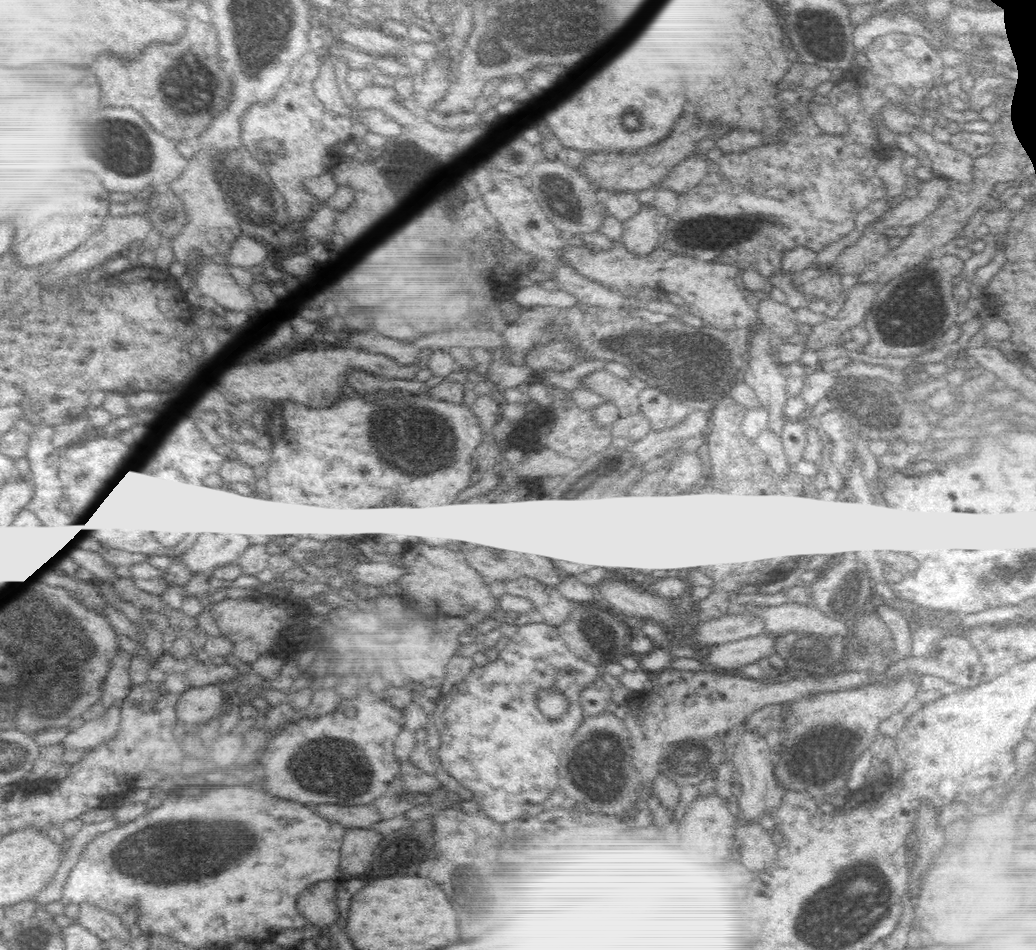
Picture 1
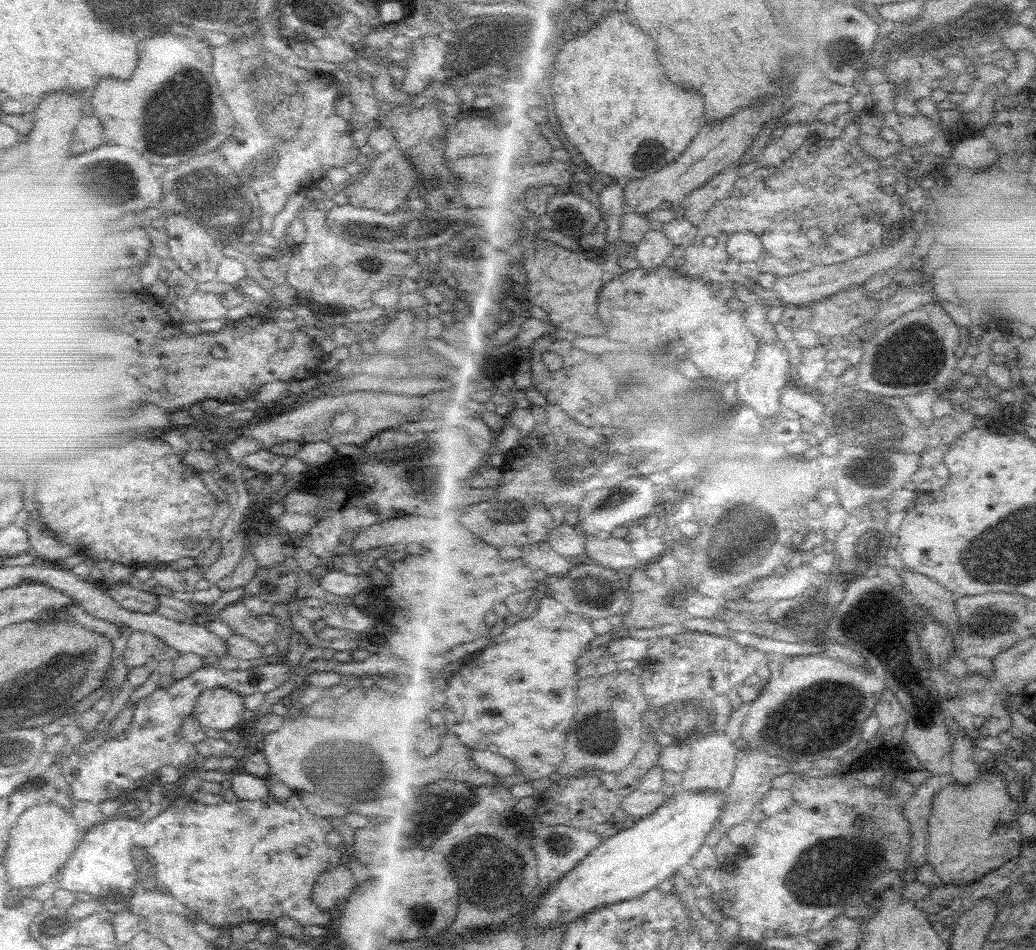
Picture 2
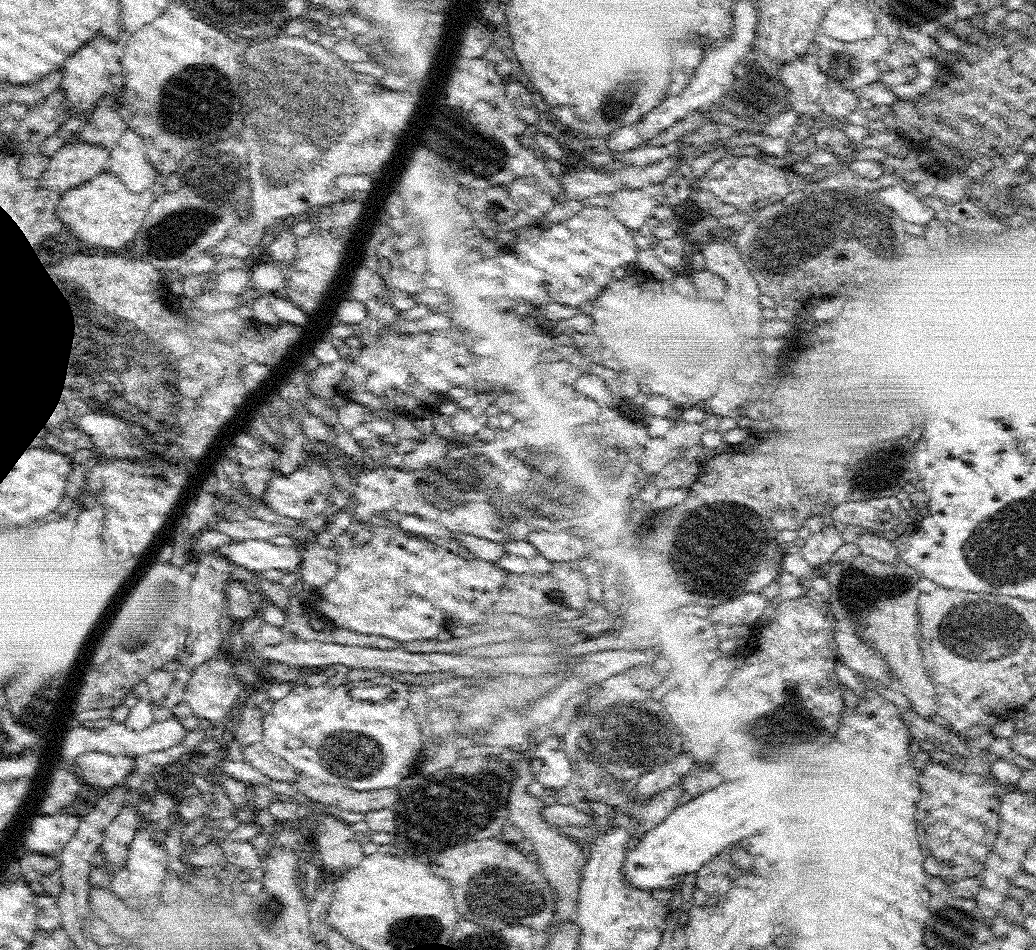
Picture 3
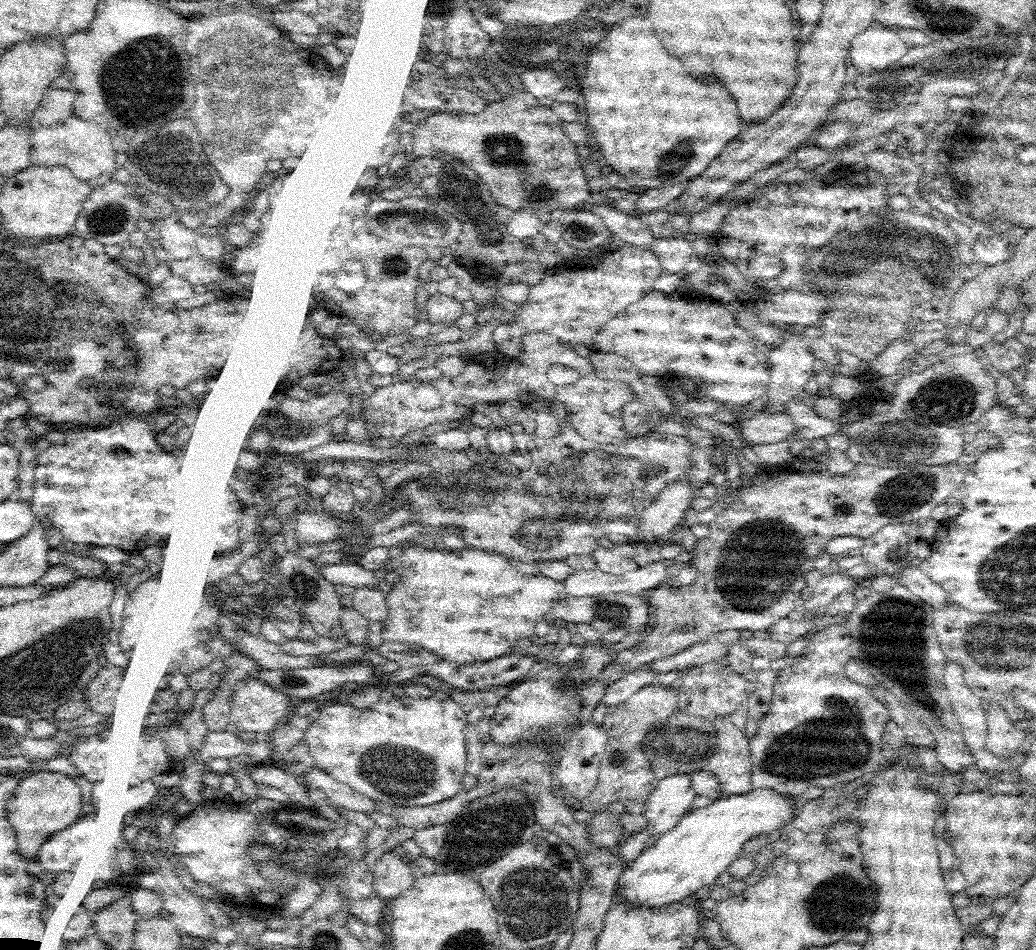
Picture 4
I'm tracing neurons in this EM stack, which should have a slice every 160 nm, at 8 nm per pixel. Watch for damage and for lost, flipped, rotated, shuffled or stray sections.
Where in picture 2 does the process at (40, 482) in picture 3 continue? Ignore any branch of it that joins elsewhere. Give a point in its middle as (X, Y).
(0, 505)

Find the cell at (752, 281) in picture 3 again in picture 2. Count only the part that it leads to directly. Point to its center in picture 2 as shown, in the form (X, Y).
(760, 388)

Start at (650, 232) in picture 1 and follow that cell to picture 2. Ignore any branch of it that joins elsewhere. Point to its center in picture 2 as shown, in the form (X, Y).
(651, 253)

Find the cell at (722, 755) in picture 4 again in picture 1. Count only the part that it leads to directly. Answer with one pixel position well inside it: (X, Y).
(707, 832)

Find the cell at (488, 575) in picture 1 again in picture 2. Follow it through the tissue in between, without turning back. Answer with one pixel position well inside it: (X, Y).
(560, 462)

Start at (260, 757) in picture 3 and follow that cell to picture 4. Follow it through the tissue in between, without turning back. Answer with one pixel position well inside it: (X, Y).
(343, 795)

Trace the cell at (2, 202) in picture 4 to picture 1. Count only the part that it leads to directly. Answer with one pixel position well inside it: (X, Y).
(57, 220)

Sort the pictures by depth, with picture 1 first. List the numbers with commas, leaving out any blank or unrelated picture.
1, 2, 4, 3

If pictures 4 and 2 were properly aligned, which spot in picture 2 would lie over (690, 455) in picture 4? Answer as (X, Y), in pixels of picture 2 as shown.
(672, 436)

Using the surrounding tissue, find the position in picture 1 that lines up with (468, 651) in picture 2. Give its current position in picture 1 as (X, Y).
(458, 672)

